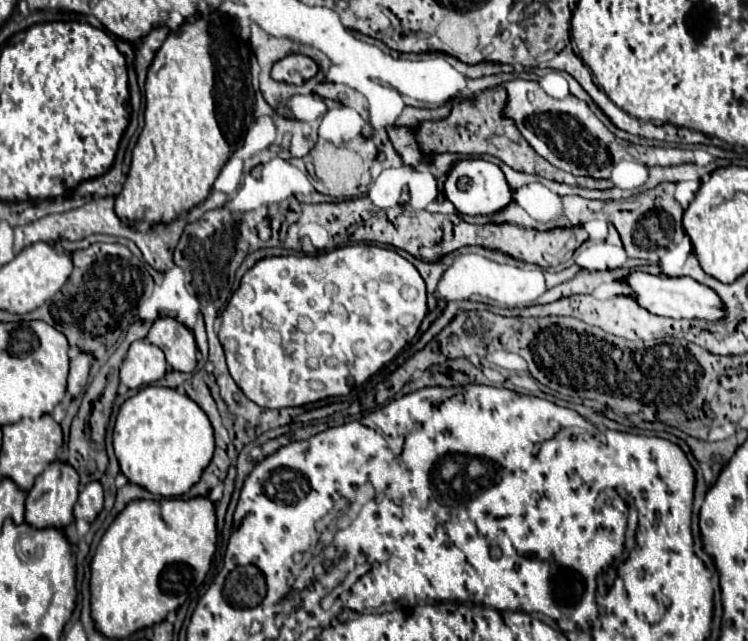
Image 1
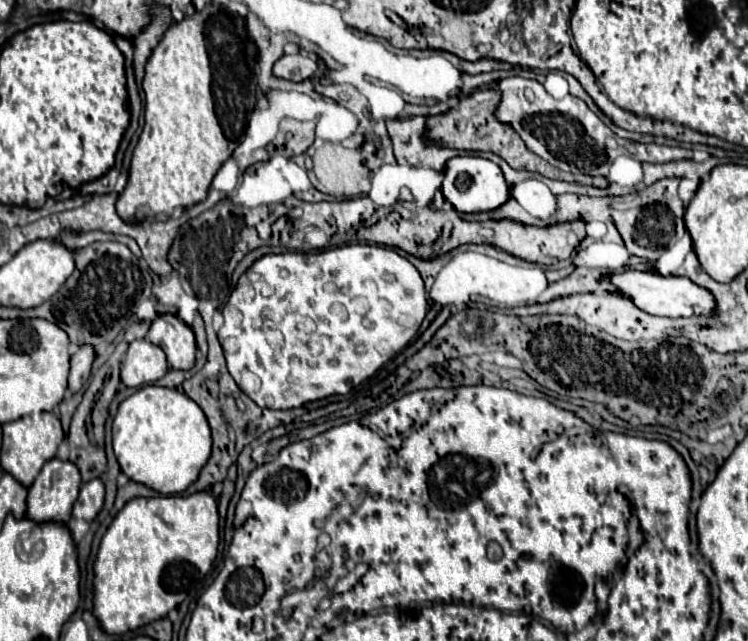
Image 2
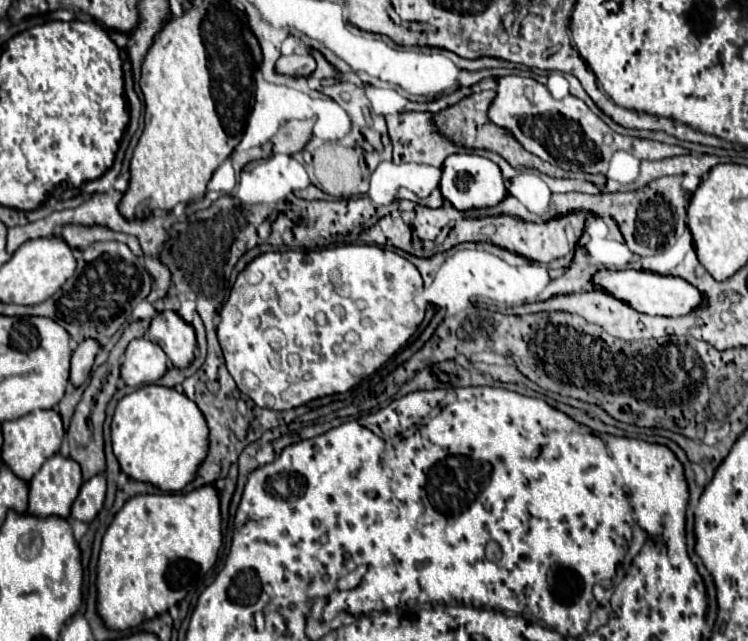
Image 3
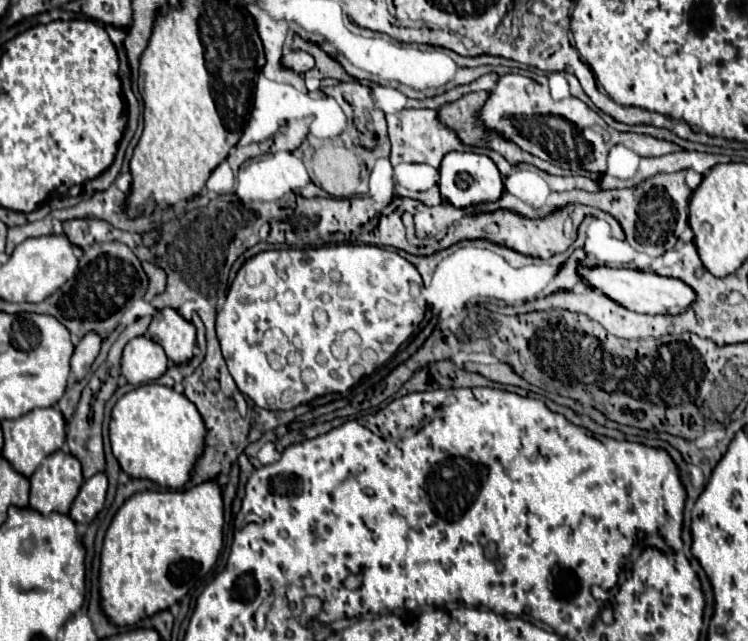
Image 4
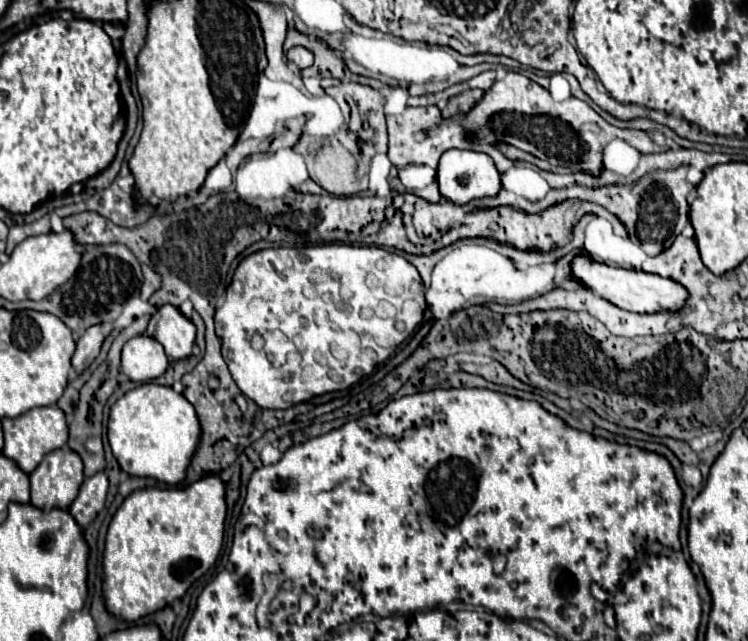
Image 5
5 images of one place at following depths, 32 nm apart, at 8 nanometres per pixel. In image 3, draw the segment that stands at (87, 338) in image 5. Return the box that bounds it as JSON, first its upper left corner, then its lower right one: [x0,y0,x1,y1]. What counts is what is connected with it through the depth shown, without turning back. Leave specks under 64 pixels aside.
[70,338,100,386]

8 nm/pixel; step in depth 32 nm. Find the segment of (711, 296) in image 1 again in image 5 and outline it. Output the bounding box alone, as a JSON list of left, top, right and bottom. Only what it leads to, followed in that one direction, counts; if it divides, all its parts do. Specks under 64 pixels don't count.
[570,254,688,312]

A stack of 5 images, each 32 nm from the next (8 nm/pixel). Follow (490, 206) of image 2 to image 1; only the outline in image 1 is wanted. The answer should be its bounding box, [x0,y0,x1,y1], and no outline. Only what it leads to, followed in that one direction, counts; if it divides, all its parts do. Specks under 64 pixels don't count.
[444,158,512,216]

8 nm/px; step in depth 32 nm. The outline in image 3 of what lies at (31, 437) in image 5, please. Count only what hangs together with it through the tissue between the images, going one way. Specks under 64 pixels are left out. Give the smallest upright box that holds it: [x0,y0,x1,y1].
[2,410,64,482]

